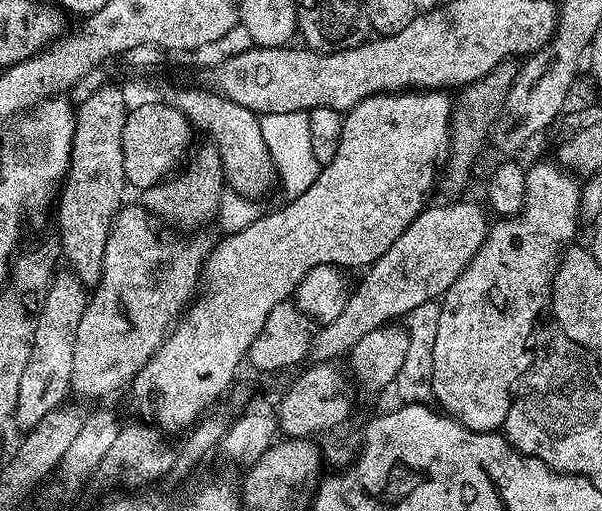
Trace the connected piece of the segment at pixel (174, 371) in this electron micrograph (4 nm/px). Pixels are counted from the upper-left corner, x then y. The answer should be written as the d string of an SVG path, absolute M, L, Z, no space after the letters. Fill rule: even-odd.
M408 90L405 92L382 92L357 102L357 106L353 106L344 115L341 126L341 143L337 145L337 155L333 158L333 162L320 167L313 186L309 186L309 190L305 190L299 196L290 197L284 208L279 208L276 212L264 211L257 218L257 222L245 226L245 230L224 235L222 237L224 240L220 244L218 241L212 247L211 255L208 256L206 264L203 265L201 291L196 295L190 307L184 311L175 327L168 332L167 337L163 340L163 345L149 358L149 362L145 362L143 369L138 372L129 385L129 393L131 392L136 406L139 407L140 414L143 415L140 417L150 418L160 429L166 430L168 433L170 433L169 431L179 432L182 428L184 430L190 429L210 409L207 407L234 382L239 367L245 364L247 352L253 346L257 334L261 334L261 326L265 326L265 318L269 318L273 306L291 300L294 297L296 286L302 282L305 274L309 274L309 270L313 270L313 266L334 264L342 266L344 269L366 269L374 260L381 258L381 254L385 254L385 250L389 250L389 246L393 246L393 242L397 242L397 238L401 238L401 234L405 234L407 227L423 213L424 208L428 207L427 195L435 188L435 175L439 172L439 163L442 165L448 159L448 151L451 147L453 105L451 106L451 100L447 96L450 95L443 90Z

